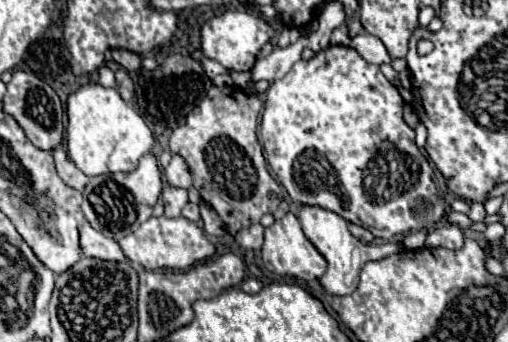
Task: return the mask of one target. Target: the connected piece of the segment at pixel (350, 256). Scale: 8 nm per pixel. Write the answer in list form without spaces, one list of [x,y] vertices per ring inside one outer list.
[[[300,206],[298,212],[298,220],[302,224],[304,234],[308,236],[308,240],[318,248],[318,252],[326,258],[328,268],[326,274],[322,276],[322,286],[328,294],[338,294],[338,296],[346,296],[352,294],[358,286],[358,274],[362,270],[362,266],[368,260],[380,260],[386,258],[390,254],[400,252],[404,246],[402,242],[384,242],[384,244],[362,244],[358,238],[354,238],[348,230],[348,224],[342,216],[330,212],[330,210],[322,210],[320,206]]]

